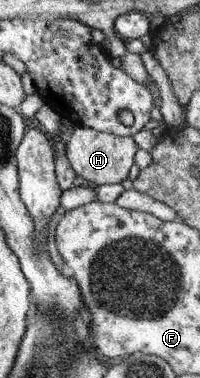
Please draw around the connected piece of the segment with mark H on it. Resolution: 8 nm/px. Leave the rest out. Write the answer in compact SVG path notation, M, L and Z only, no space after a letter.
M75 126L69 135L65 139L65 157L80 182L97 187L120 183L124 178L132 177L135 168L132 156L138 150L132 137L121 137L83 126Z

